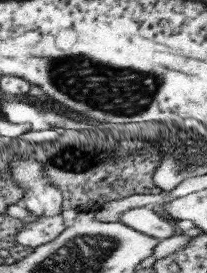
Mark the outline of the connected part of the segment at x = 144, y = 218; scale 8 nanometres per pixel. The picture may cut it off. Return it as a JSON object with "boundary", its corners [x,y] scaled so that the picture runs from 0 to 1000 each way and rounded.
{"boundary":[[[744,755],[720,762],[638,762],[580,784],[570,799],[599,828],[676,850],[734,872],[787,875],[841,861],[831,821],[812,821],[802,806],[783,806],[773,788],[758,791],[758,773]]]}

